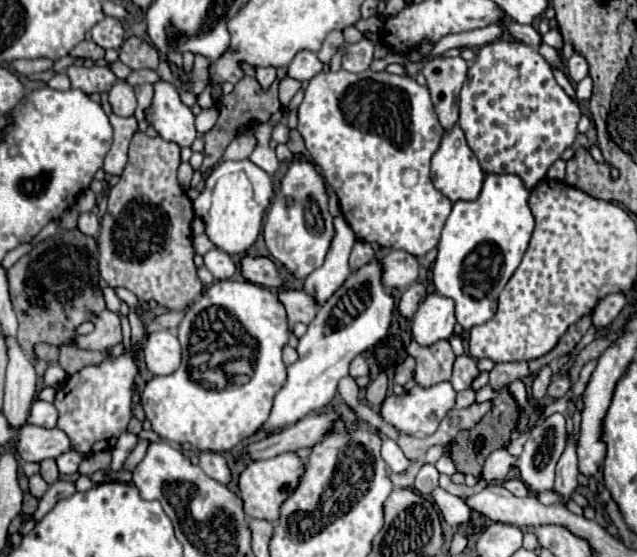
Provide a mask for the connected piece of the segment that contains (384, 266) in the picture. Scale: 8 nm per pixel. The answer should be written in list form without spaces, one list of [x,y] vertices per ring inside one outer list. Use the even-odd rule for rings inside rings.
[[[387,251],[381,257],[381,283],[385,289],[405,289],[419,279],[417,257],[407,251]]]

